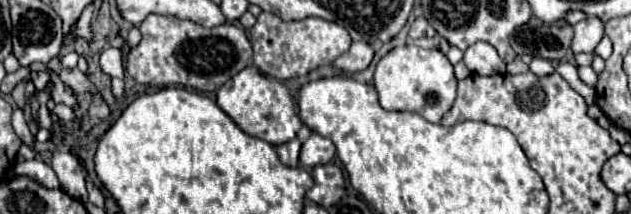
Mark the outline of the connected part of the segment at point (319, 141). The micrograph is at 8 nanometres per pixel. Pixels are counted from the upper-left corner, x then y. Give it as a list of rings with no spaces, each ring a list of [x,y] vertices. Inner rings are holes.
[[[312,134],[300,150],[300,166],[302,168],[314,168],[318,164],[328,164],[336,154],[336,148],[332,144],[332,140],[320,136],[320,134]]]

